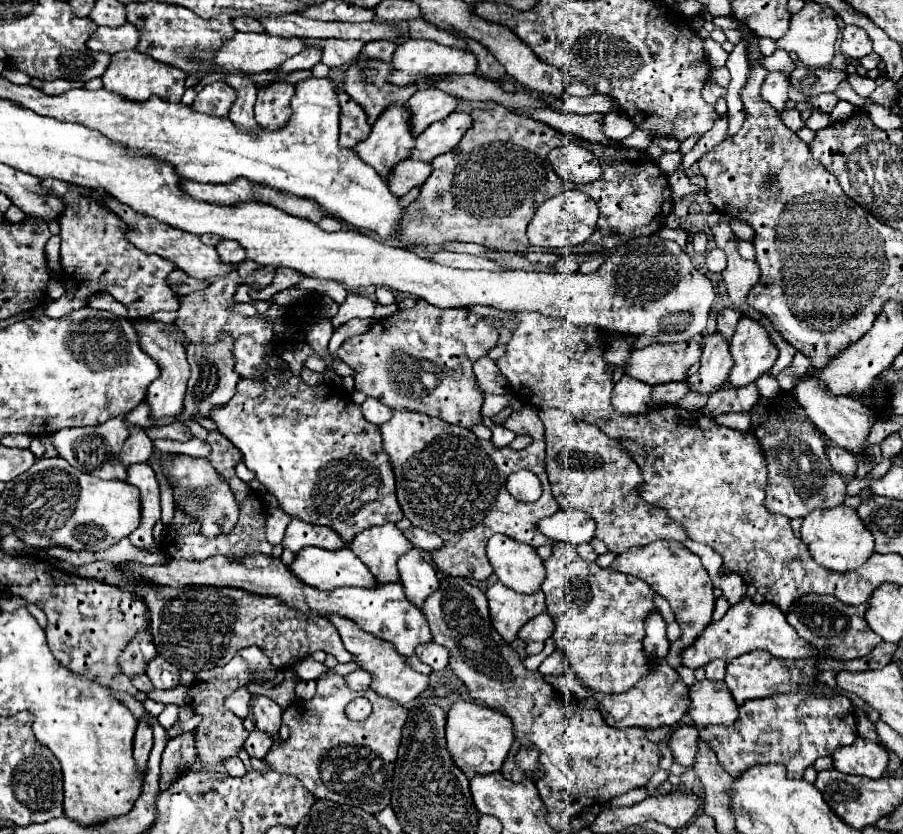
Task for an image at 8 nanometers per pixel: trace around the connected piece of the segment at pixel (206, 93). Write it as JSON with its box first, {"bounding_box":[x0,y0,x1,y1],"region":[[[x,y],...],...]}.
{"bounding_box":[192,82,235,117],"region":[[[212,82],[212,84],[206,84],[198,92],[196,100],[192,102],[192,108],[200,110],[204,114],[212,114],[212,116],[228,117],[235,99],[234,89],[225,82]]]}

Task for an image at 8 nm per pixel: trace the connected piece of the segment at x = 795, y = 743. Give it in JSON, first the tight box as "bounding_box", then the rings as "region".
{"bounding_box":[700,692,856,780],"region":[[[794,692],[748,700],[740,706],[740,718],[732,726],[700,728],[700,740],[712,748],[720,766],[734,778],[760,764],[782,764],[788,778],[802,780],[804,770],[816,758],[832,756],[856,736],[856,708],[848,696],[838,692],[828,696]]]}

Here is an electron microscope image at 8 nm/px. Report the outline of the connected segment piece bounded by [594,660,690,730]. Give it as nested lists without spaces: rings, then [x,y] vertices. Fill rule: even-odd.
[[[654,660],[652,662],[652,674],[644,678],[644,682],[636,684],[634,690],[628,690],[624,694],[616,696],[602,696],[594,694],[594,698],[600,702],[600,712],[604,714],[606,722],[612,728],[644,728],[644,730],[654,730],[662,726],[676,726],[676,722],[688,714],[690,708],[690,696],[688,696],[688,686],[682,682],[676,670],[668,666],[664,660]]]

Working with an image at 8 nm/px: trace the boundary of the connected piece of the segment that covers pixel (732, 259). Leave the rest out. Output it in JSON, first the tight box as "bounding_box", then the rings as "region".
{"bounding_box":[722,252,774,328],"region":[[[738,252],[728,256],[728,266],[722,272],[722,280],[728,288],[728,296],[730,300],[738,306],[738,310],[746,316],[750,316],[752,320],[764,324],[766,328],[774,328],[774,324],[770,322],[770,318],[766,314],[758,314],[758,310],[754,310],[752,306],[746,304],[746,296],[752,290],[752,286],[756,286],[756,280],[760,280],[760,268],[756,264],[756,260],[744,260]]]}

